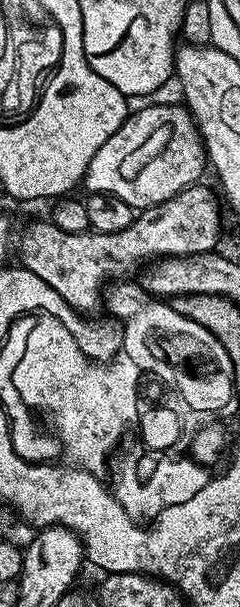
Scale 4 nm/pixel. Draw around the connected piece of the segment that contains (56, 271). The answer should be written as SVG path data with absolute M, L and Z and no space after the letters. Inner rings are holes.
M202 185L185 186L176 196L145 207L132 225L115 234L77 234L64 232L51 220L34 222L23 232L19 242L17 239L16 254L22 257L21 265L25 269L40 276L40 280L44 280L44 284L57 292L72 309L77 312L94 310L103 305L103 287L111 280L130 276L138 265L141 267L159 258L209 254L217 247L214 245L222 230L218 223L218 202L213 192Z

